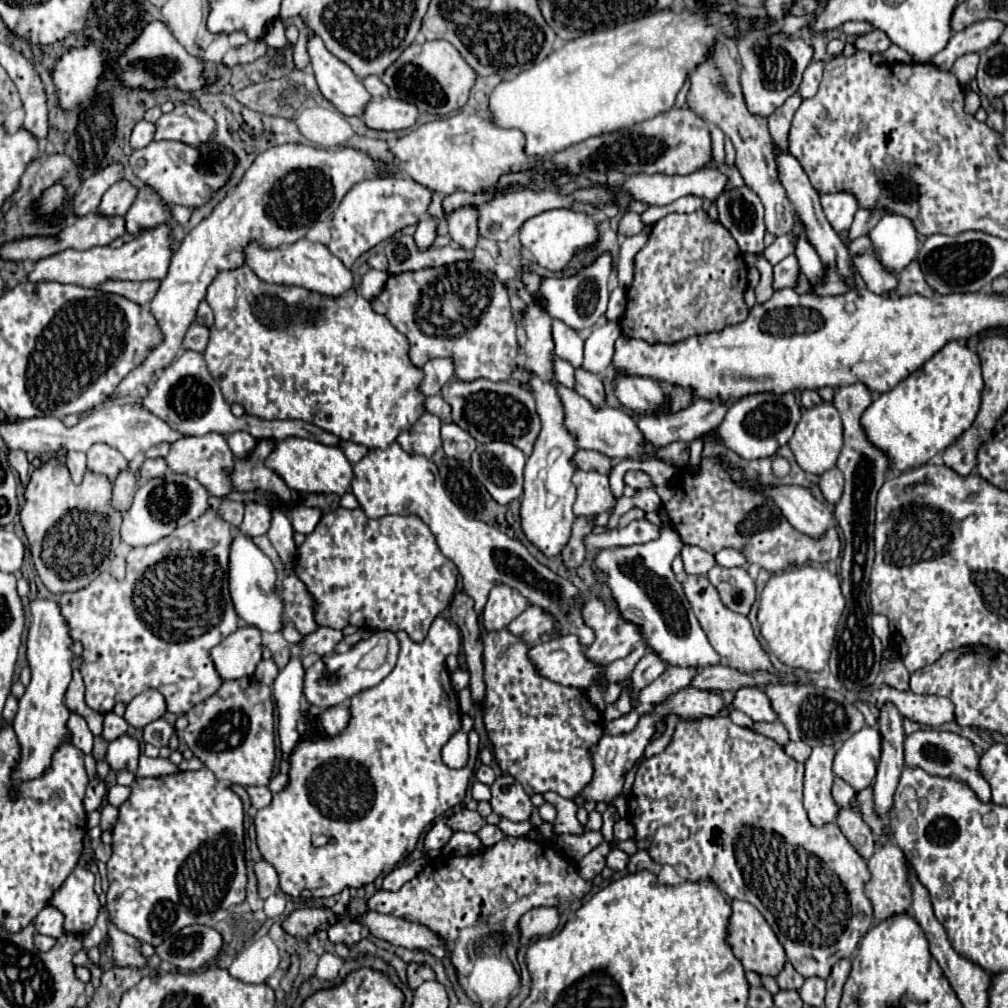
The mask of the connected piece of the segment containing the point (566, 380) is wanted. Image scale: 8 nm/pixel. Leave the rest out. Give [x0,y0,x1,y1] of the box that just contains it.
[555,357,575,389]

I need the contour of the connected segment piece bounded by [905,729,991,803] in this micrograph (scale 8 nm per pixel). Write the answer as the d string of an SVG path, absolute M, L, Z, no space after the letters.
M921 729L921 731L915 731L915 733L907 735L907 739L905 739L905 763L909 767L921 767L929 775L953 777L957 781L963 781L975 791L975 795L983 803L991 803L991 789L989 789L989 783L985 781L985 777L981 777L979 759L981 759L981 755L975 751L973 743L969 739L957 735L957 733L935 731L935 729L925 729L923 731Z

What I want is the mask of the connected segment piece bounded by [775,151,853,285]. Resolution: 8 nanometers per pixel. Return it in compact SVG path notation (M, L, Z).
M775 151L777 153L777 163L779 163L779 179L787 191L787 197L791 199L793 207L795 207L795 213L797 217L801 219L801 223L805 225L805 233L809 237L809 241L813 243L813 247L817 249L823 265L827 267L837 267L837 271L851 283L851 271L849 271L849 261L851 261L851 253L847 251L847 247L843 245L841 237L833 231L833 227L829 225L823 209L821 209L821 203L819 203L819 193L813 189L813 185L809 183L809 177L807 173L803 171L803 167L799 165L799 161L793 157L793 155L785 155L781 151Z

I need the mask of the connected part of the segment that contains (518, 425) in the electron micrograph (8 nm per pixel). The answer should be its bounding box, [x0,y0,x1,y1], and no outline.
[441,379,541,455]

